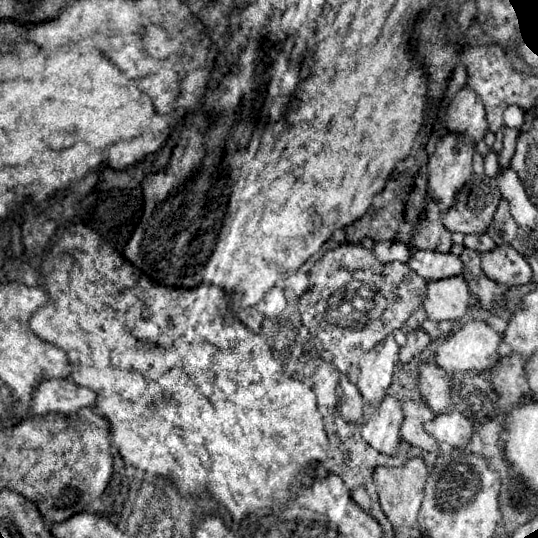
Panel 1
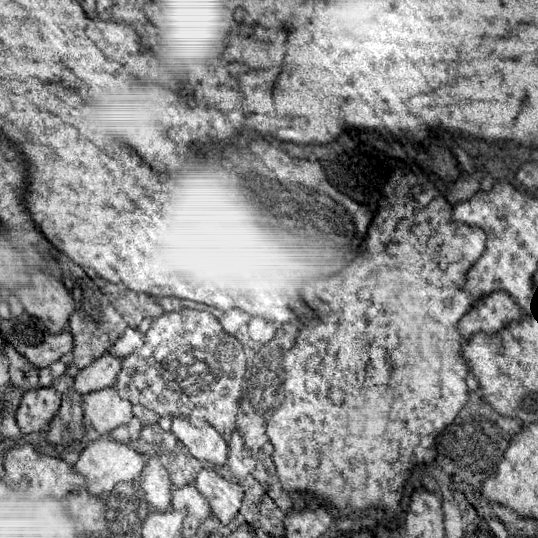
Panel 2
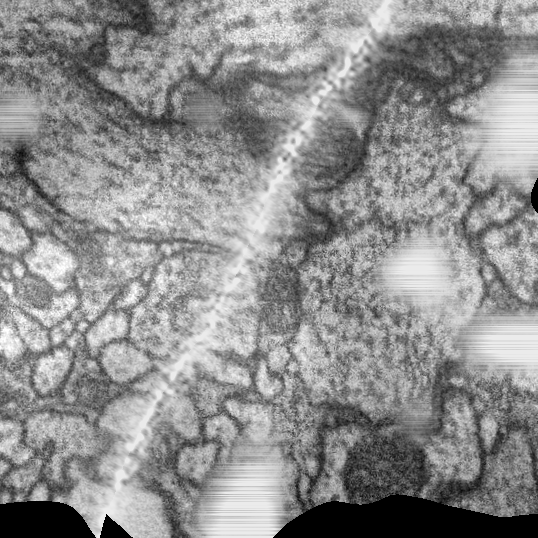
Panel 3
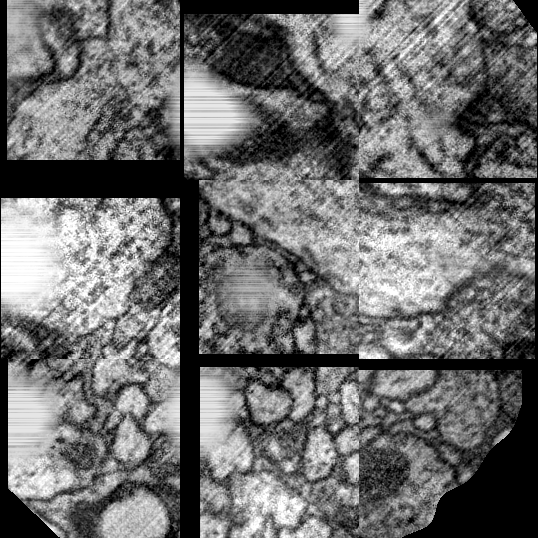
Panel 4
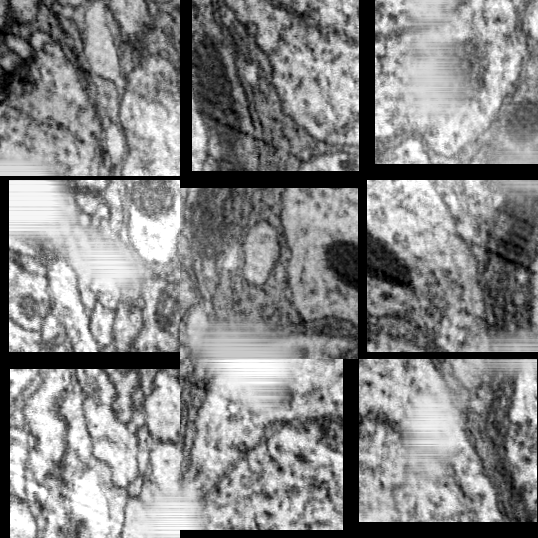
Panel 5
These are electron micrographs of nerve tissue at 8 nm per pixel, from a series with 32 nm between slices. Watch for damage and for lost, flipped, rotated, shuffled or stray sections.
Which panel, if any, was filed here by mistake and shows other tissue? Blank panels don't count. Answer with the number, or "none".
5

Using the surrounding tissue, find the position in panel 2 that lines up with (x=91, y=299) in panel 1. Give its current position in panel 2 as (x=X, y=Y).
(x=418, y=239)

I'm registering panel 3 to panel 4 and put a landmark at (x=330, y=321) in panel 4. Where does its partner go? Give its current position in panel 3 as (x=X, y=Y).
(x=118, y=269)

